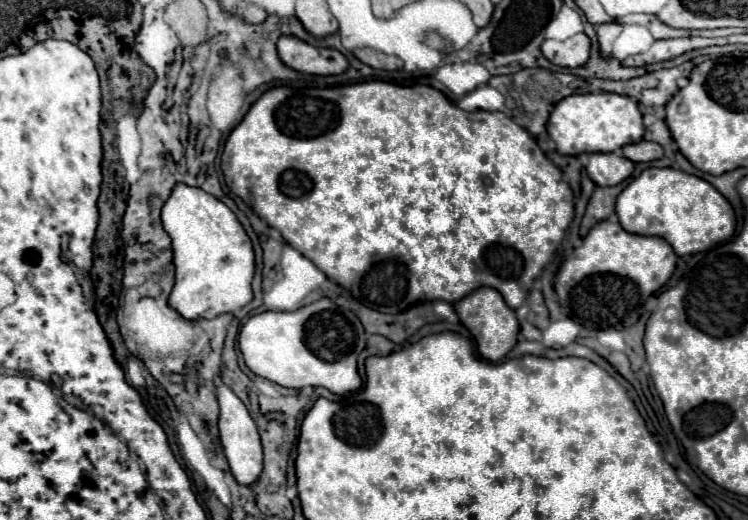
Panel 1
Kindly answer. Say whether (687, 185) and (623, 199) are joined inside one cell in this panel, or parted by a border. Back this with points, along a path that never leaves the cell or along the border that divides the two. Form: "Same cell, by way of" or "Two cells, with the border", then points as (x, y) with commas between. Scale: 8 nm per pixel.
Same cell, by way of (673, 174), (663, 174), (647, 186), (631, 190)

